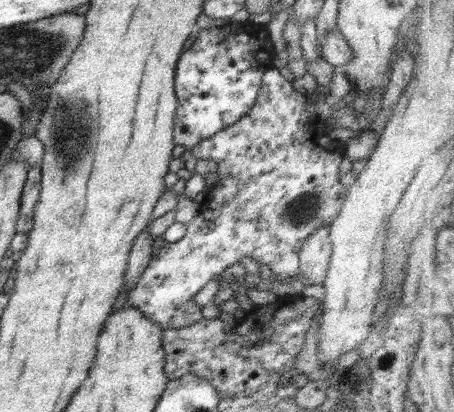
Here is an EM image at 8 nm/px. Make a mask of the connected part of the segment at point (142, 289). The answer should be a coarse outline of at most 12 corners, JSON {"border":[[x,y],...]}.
{"border":[[277,68],[214,159],[183,239],[152,252],[126,303],[164,330],[244,257],[275,281],[336,219],[343,149]]}

